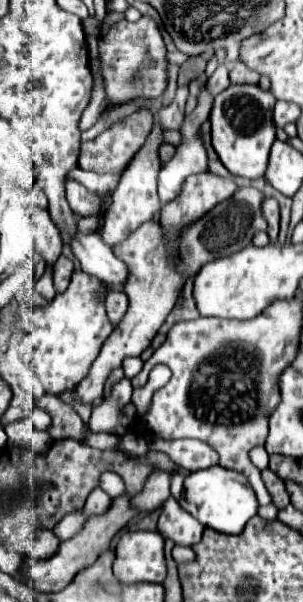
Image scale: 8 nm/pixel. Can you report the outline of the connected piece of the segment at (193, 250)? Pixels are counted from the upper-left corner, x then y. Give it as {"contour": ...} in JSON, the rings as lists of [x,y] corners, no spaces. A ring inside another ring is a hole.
{"contour":[[[239,187],[229,199],[215,205],[207,215],[185,225],[175,241],[165,239],[165,229],[155,217],[151,221],[145,221],[125,241],[113,247],[115,257],[125,261],[131,269],[131,279],[123,287],[129,297],[129,309],[121,323],[113,329],[109,339],[103,343],[101,353],[93,361],[89,375],[75,387],[75,393],[83,403],[91,403],[103,395],[103,383],[107,375],[113,369],[121,367],[121,361],[125,357],[141,355],[141,351],[151,343],[151,339],[157,335],[159,327],[175,307],[179,291],[191,275],[195,275],[205,263],[233,255],[243,247],[251,245],[251,239],[257,231],[267,231],[267,221],[261,213],[263,199],[263,193],[255,187]]]}

